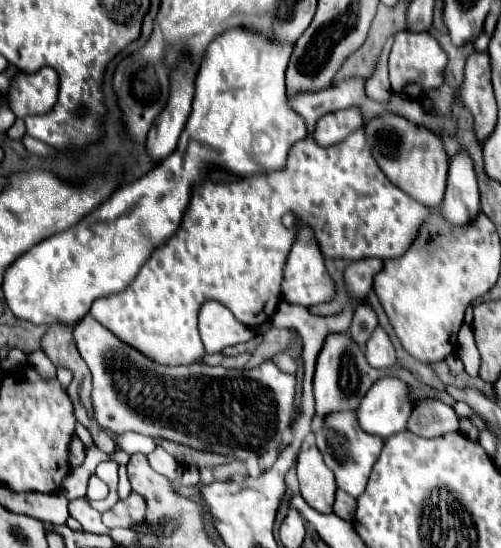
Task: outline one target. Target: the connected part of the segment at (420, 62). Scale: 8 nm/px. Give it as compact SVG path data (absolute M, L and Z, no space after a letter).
M423 31L417 35L395 35L395 43L389 55L391 89L395 93L417 99L421 93L435 89L443 83L445 65L447 65L447 53L443 51L439 41L429 31Z

